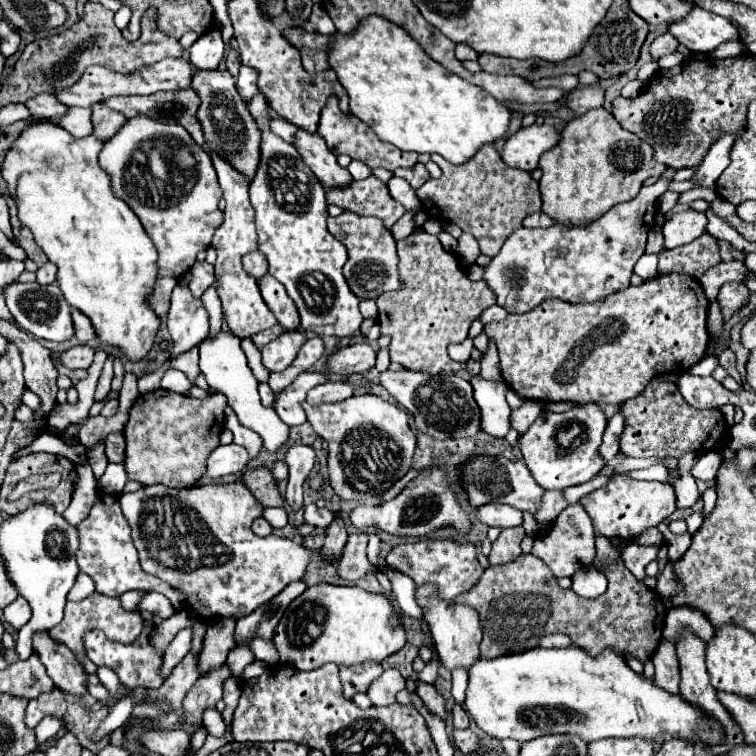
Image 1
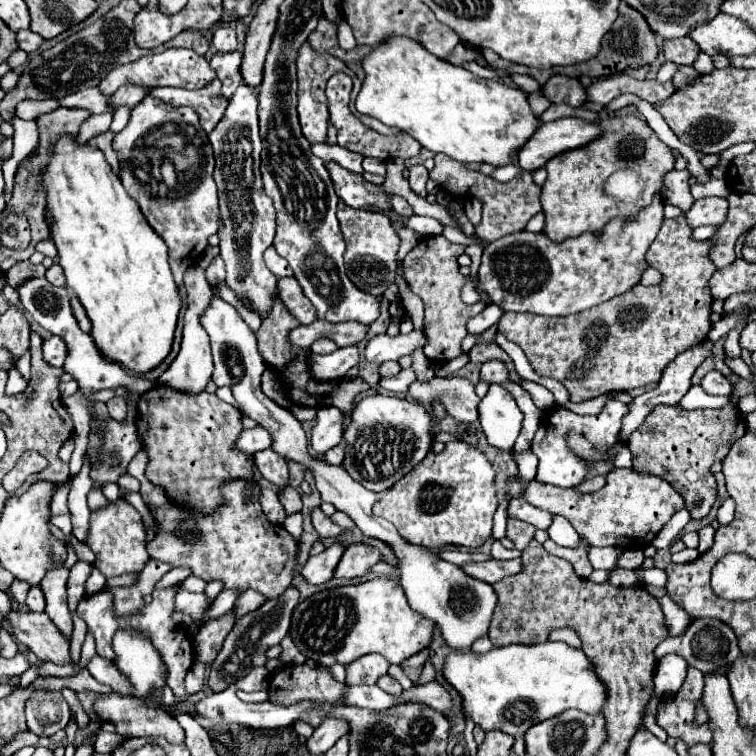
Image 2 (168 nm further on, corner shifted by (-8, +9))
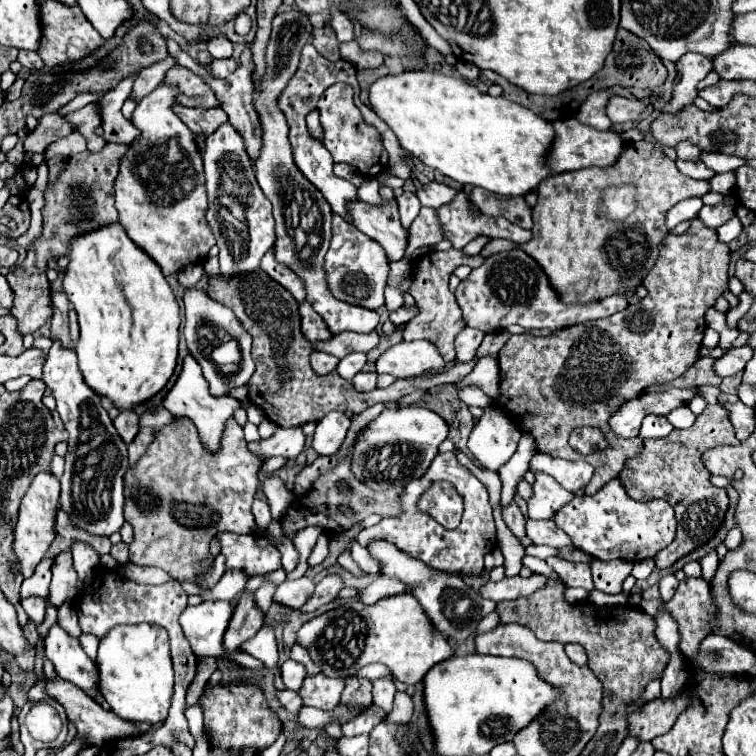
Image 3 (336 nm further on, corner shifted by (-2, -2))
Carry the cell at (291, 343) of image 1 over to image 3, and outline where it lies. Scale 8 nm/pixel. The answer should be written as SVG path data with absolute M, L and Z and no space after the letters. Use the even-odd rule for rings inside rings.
M371 331L371 333L339 333L339 335L333 335L331 339L323 341L323 343L313 343L313 349L317 351L323 351L323 353L331 353L335 357L343 357L343 355L349 355L353 351L371 351L375 345L379 343L379 333L377 331Z

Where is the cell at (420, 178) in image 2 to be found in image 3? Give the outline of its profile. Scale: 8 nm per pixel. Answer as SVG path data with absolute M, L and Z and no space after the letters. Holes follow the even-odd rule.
M405 191L401 197L397 197L397 203L399 203L399 213L401 213L401 223L405 227L409 227L409 223L419 215L421 211L421 203L419 203L419 197L417 193L411 193L411 191Z

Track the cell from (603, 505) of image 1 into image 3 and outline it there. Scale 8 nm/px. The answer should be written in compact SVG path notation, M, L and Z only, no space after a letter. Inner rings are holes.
M619 479L607 483L595 495L575 495L555 513L553 521L569 535L569 539L579 551L601 561L625 559L635 563L651 559L675 539L673 507L667 505L663 499L631 499Z

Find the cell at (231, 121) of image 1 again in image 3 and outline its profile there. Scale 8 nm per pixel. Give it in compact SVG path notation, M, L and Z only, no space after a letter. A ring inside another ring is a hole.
M213 59L211 61L211 75L215 77L215 79L227 79L235 69L237 69L237 61L233 61L233 59Z

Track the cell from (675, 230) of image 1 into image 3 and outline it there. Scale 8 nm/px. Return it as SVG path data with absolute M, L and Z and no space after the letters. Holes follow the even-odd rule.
M727 197L727 203L725 205L715 205L715 207L703 205L703 209L699 211L697 219L701 219L703 225L707 225L707 227L717 229L725 221L729 221L733 217L733 213L735 213L735 199L733 197Z

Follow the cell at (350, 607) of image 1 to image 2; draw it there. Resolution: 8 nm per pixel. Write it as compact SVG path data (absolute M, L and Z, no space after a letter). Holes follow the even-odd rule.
M381 576L357 586L323 590L303 600L293 612L289 634L293 636L297 648L317 664L347 666L373 652L385 656L391 664L401 664L403 660L429 648L433 630L435 624L419 612L413 612L407 604L397 580Z

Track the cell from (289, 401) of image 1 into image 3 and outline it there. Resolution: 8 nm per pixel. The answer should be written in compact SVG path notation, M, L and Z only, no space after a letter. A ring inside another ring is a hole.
M351 353L347 357L343 357L337 365L337 373L343 377L343 379L353 379L353 375L357 375L363 365L367 363L367 355L365 353Z

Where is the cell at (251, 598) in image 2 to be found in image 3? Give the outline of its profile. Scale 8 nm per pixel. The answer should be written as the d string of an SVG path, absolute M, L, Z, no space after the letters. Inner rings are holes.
M263 585L255 591L255 603L257 607L265 613L269 609L269 605L273 603L273 593L275 593L275 585Z

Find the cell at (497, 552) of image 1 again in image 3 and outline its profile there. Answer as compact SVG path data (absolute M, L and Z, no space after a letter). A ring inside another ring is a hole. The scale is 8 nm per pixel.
M515 503L503 507L503 521L507 523L509 531L517 537L517 539L523 539L525 537L525 517L523 513L519 511L519 507Z

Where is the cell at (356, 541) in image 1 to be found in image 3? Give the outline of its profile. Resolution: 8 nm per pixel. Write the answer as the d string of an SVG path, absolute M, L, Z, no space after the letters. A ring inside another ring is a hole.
M327 575L327 577L323 577L323 579L317 583L315 593L313 593L311 599L303 605L301 611L315 611L315 609L319 609L321 605L333 601L333 599L339 595L341 589L343 589L343 579L341 579L339 575Z

